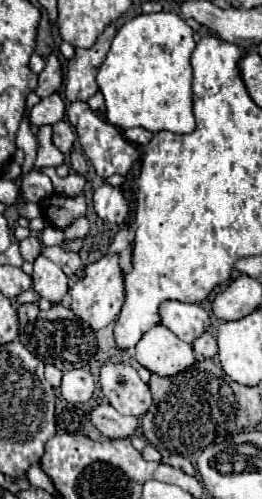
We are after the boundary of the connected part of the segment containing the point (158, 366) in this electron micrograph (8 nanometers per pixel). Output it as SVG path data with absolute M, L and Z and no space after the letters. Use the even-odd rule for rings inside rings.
M155 326L135 346L135 360L153 374L173 376L195 362L193 346L179 340L169 328Z

